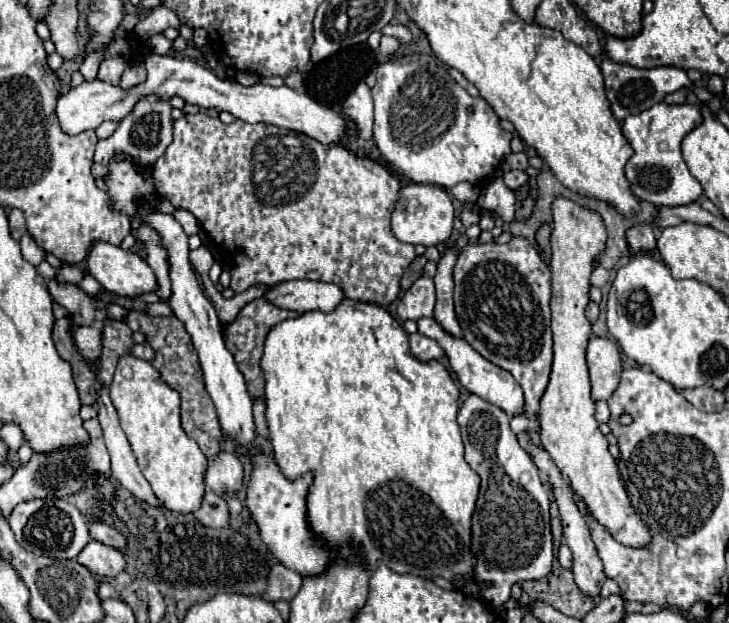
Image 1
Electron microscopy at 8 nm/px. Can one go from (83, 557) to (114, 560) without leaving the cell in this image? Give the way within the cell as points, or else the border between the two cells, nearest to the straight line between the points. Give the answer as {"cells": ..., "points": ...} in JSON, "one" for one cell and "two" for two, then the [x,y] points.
{"cells":"one","points":[[101,551]]}

